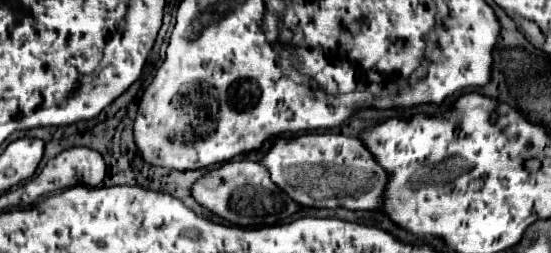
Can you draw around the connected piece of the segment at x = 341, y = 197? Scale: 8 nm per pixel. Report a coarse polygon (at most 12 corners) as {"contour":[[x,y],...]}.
{"contour":[[279,138],[261,160],[309,208],[377,210],[389,172],[359,138]]}

